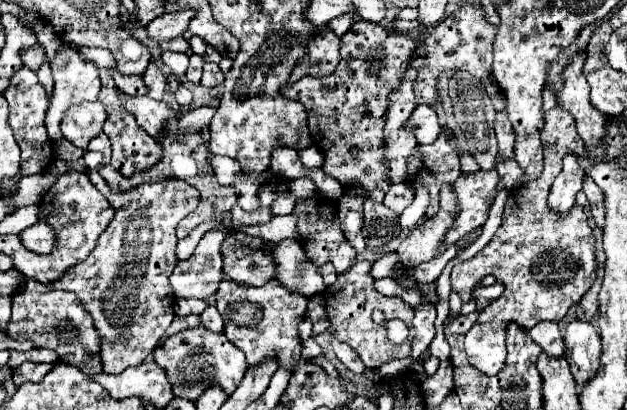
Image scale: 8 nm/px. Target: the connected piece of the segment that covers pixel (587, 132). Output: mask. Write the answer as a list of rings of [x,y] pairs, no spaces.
[[[577,54],[575,58],[569,60],[569,66],[563,70],[565,88],[557,94],[557,104],[575,118],[577,132],[587,146],[587,158],[591,162],[601,162],[599,142],[605,136],[605,116],[589,102],[589,84],[583,76],[583,56]]]

